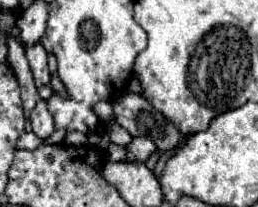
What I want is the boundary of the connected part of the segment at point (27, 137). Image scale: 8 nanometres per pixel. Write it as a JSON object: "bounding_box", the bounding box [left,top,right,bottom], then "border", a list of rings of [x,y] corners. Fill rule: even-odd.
{"bounding_box":[17,131,43,149],"border":[[[23,131],[17,139],[17,147],[23,147],[23,149],[31,149],[31,147],[39,147],[39,143],[43,143],[43,139],[35,137],[31,131]]]}

